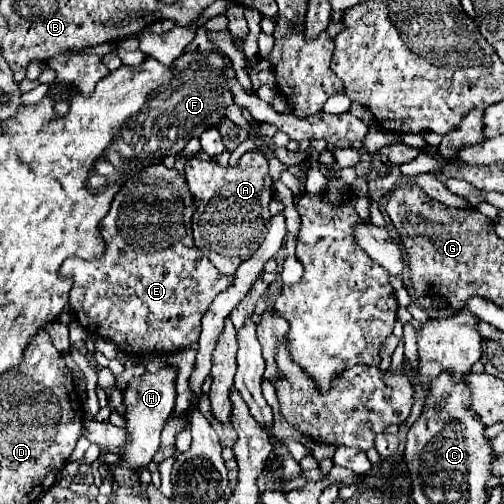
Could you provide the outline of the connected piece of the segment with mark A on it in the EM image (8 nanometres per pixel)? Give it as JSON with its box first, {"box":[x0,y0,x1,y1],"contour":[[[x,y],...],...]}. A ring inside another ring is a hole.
{"box":[184,148,272,274],"contour":[[[258,148],[246,152],[236,166],[228,166],[228,168],[222,168],[216,160],[200,162],[196,158],[190,158],[186,162],[184,178],[188,182],[196,206],[196,212],[192,216],[192,232],[198,250],[216,266],[220,274],[234,274],[238,266],[246,258],[250,258],[250,254],[254,254],[254,250],[258,248],[258,244],[266,234],[266,224],[270,220],[268,204],[272,200],[272,178],[268,176],[268,158]]]}

